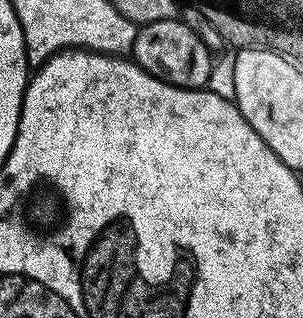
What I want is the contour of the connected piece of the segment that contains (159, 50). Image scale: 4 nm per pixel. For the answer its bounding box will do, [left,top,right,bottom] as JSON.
[135,18,211,88]

